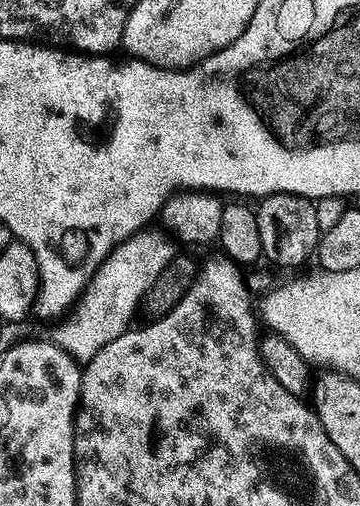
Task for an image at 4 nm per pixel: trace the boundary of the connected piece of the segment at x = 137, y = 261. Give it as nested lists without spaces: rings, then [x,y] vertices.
[[[144,228],[129,236],[93,272],[87,287],[69,313],[58,319],[49,334],[50,341],[60,346],[76,362],[85,364],[132,325],[131,317],[140,309],[143,297],[177,254],[176,243],[162,229]]]

